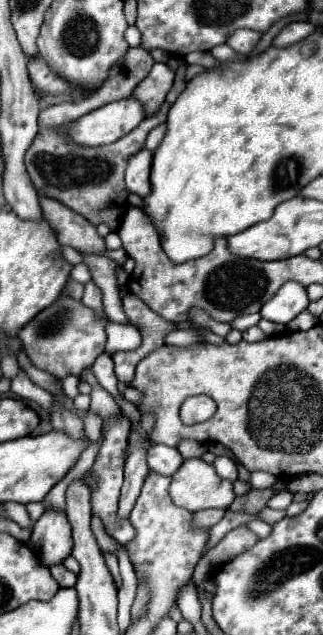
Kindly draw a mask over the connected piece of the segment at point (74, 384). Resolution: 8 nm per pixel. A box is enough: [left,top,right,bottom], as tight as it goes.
[62,375,80,399]

